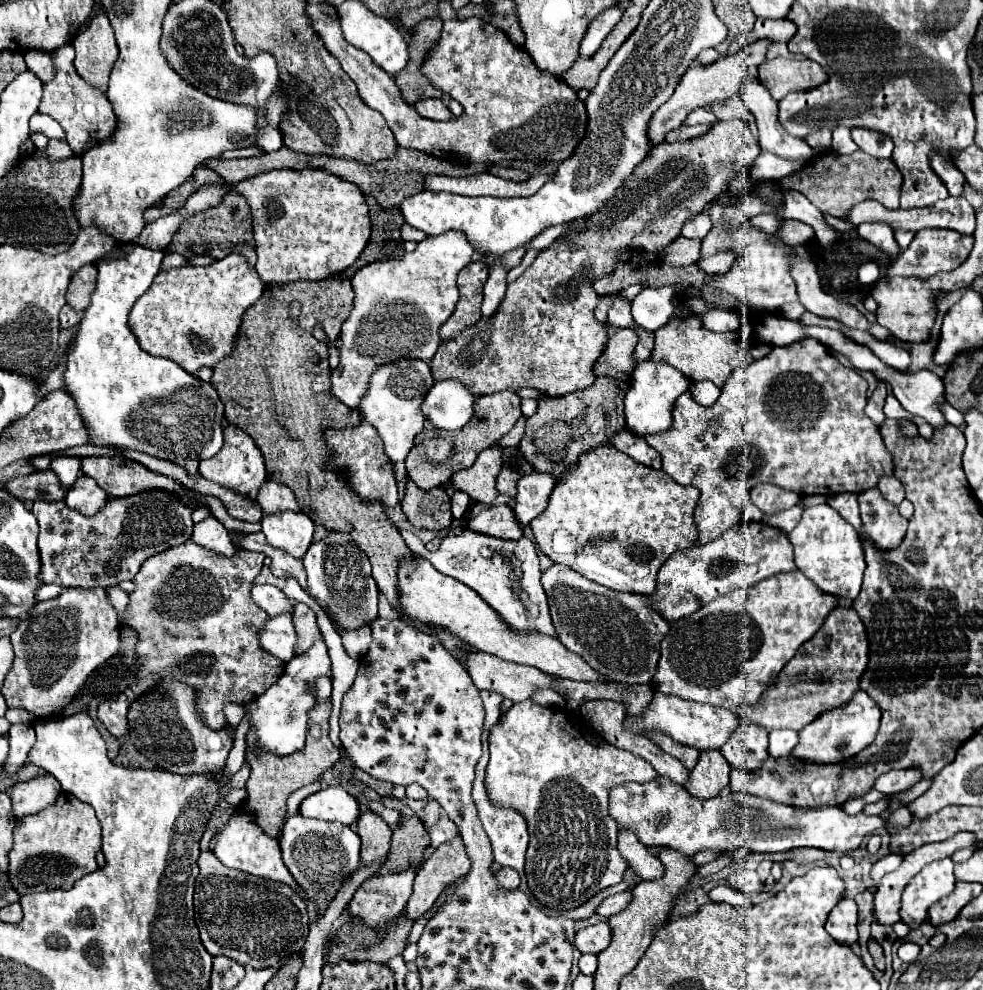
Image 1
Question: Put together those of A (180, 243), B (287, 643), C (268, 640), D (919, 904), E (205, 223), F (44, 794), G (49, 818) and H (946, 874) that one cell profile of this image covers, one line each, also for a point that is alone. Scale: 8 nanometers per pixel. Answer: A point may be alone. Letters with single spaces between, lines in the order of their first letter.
A E
B C
D H
F
G

